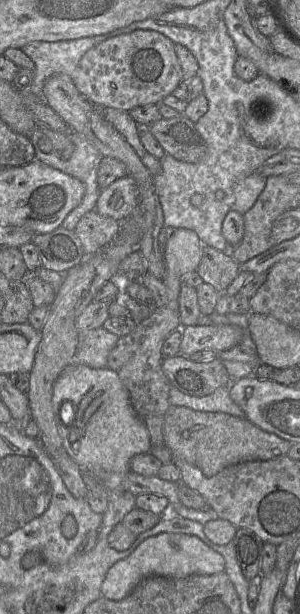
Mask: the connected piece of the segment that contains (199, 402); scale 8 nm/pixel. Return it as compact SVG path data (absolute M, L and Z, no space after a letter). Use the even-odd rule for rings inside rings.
M171 386L169 392L171 406L184 406L196 411L222 412L245 418L244 411L231 399L229 387L222 387L203 397L190 396Z

